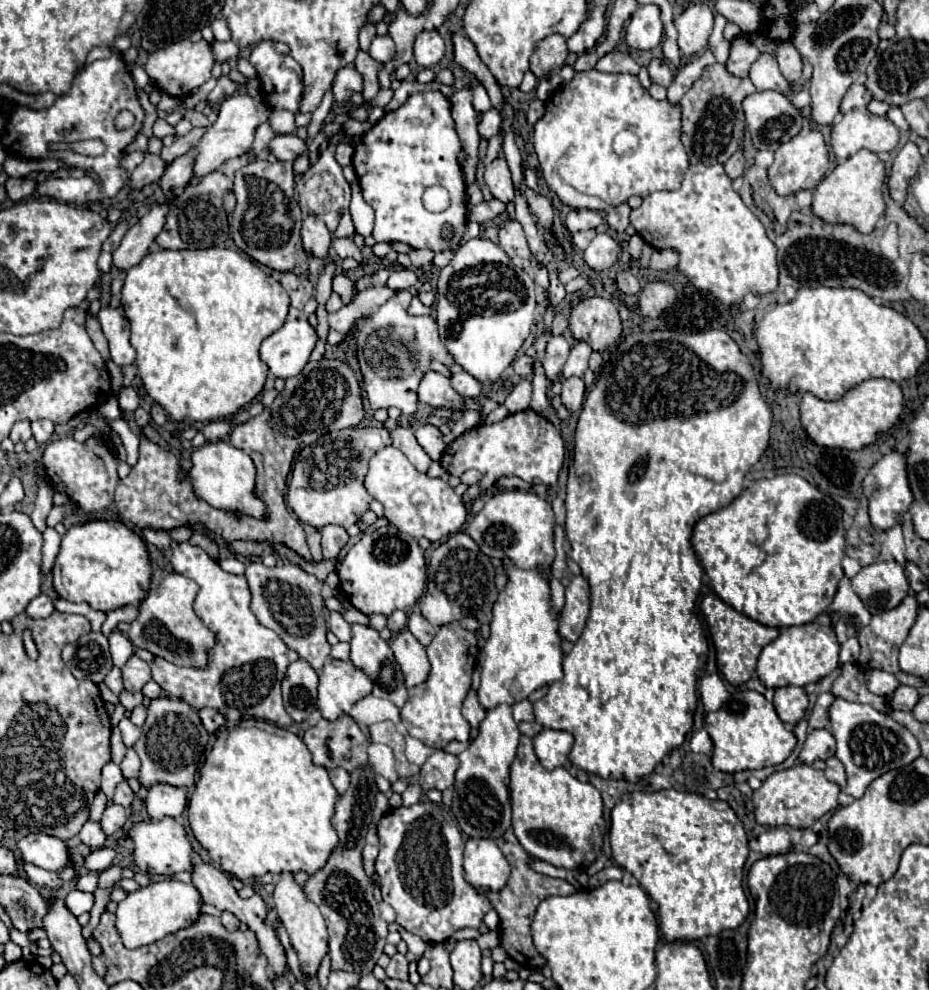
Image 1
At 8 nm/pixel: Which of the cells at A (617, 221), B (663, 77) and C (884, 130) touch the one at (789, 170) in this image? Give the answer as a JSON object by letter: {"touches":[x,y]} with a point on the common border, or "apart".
{"A":"apart","B":"apart","C":{"touches":[830,150]}}

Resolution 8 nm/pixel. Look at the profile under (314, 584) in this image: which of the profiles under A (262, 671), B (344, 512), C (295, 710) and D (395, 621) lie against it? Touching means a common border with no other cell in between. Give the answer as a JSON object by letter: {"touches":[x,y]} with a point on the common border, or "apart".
{"A":{"touches":[263,624]},"B":"apart","C":{"touches":[309,664]},"D":"apart"}

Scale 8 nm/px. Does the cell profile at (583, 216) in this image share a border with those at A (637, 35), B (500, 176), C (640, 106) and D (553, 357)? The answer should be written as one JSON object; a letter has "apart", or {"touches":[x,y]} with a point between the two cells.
{"A":"apart","B":"apart","C":{"touches":[586,208]},"D":"apart"}

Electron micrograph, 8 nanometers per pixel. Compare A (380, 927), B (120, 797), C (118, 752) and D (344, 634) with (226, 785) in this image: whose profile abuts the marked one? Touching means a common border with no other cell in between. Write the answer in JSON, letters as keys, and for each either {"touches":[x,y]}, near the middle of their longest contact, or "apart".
{"A":{"touches":[337,838]},"B":"apart","C":"apart","D":"apart"}

